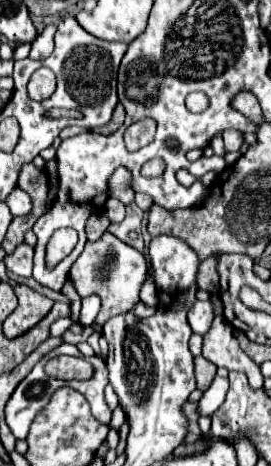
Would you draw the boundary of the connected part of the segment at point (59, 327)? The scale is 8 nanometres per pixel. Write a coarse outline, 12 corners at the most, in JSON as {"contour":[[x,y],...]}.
{"contour":[[71,317],[57,319],[49,327],[51,337],[61,337],[69,325],[73,325]]}

